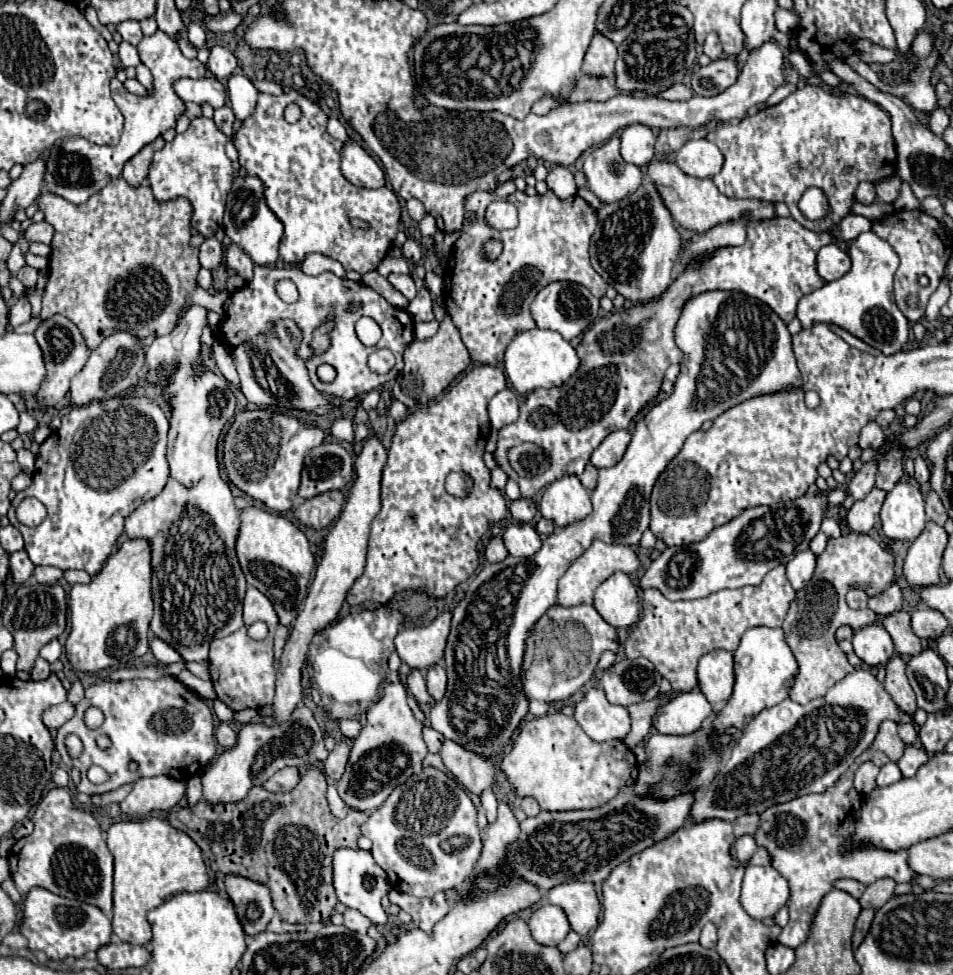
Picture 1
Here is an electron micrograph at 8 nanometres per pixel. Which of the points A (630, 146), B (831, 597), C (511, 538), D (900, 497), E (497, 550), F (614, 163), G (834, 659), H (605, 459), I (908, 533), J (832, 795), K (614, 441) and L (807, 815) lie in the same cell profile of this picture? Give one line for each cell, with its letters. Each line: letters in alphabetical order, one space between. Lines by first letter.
A
B G
C
D I
E
F
H K
J L

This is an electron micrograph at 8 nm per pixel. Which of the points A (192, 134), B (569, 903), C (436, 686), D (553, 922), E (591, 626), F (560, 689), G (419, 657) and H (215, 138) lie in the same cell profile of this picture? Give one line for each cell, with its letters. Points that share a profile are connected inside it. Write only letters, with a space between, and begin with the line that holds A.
A H
B
C
D
E F
G

